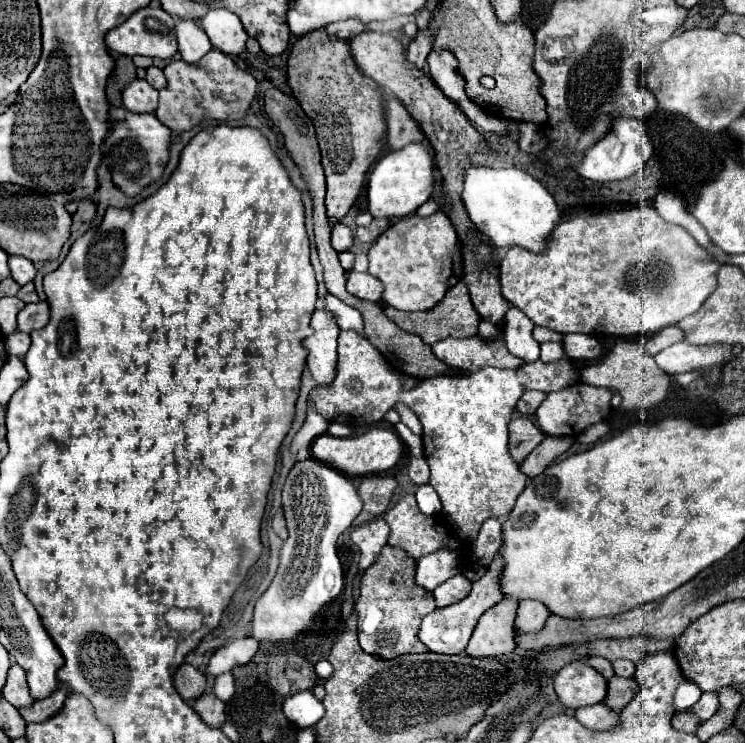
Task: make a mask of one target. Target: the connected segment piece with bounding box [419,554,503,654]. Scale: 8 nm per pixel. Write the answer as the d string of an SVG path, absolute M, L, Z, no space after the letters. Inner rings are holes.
M497 554L493 564L489 566L489 572L479 578L477 582L473 582L473 588L469 592L467 598L463 598L461 602L455 602L451 606L445 606L445 608L437 608L433 610L431 614L427 614L421 622L421 628L419 628L419 640L427 646L429 652L435 652L435 654L461 654L475 630L475 624L479 622L479 618L489 610L493 608L495 604L501 602L501 588L499 588L499 572L503 568L503 560L501 556Z

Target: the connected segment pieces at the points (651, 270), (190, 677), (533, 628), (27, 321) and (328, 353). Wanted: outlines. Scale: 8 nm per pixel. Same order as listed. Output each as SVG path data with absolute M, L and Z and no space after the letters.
M635 206L615 212L581 214L561 222L543 254L509 248L501 260L501 292L537 326L551 328L559 334L655 334L701 308L715 290L717 270L719 264L685 228L665 222L653 206Z
M183 664L175 672L175 688L185 702L193 702L207 690L207 678L191 664Z
M523 600L519 602L519 610L515 616L515 630L517 632L525 632L525 634L535 634L539 630L543 630L547 618L551 616L551 612L547 610L545 604L539 604L535 600Z
M37 302L37 304L27 304L19 312L19 330L21 332L33 332L43 328L49 322L49 304L47 302Z
M319 308L313 312L313 336L303 340L303 346L307 346L307 366L317 382L317 386L329 384L335 378L335 366L337 366L337 336L339 326L331 312Z

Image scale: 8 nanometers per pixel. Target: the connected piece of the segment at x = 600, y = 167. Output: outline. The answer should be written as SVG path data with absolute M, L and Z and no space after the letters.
M623 116L613 122L611 132L607 132L601 140L597 140L591 148L583 152L583 158L579 160L579 164L575 164L575 172L587 180L601 182L601 184L617 182L621 178L631 178L633 174L643 170L643 166L651 156L653 156L653 144L645 124L637 118Z

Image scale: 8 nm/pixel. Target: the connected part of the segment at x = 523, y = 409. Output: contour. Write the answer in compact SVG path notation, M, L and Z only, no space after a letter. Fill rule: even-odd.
M529 390L529 392L525 392L525 394L519 398L519 402L517 402L515 408L517 408L521 414L533 414L543 400L545 400L545 394L543 394L543 392Z

